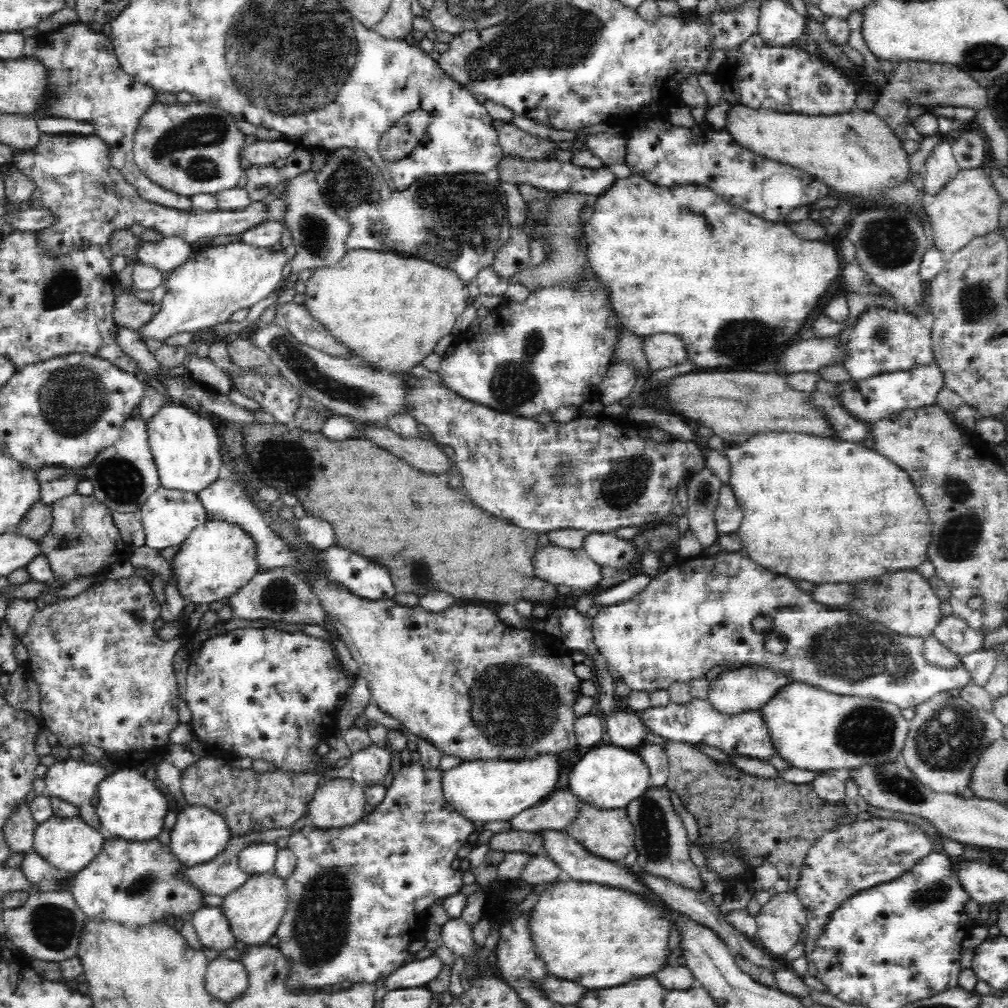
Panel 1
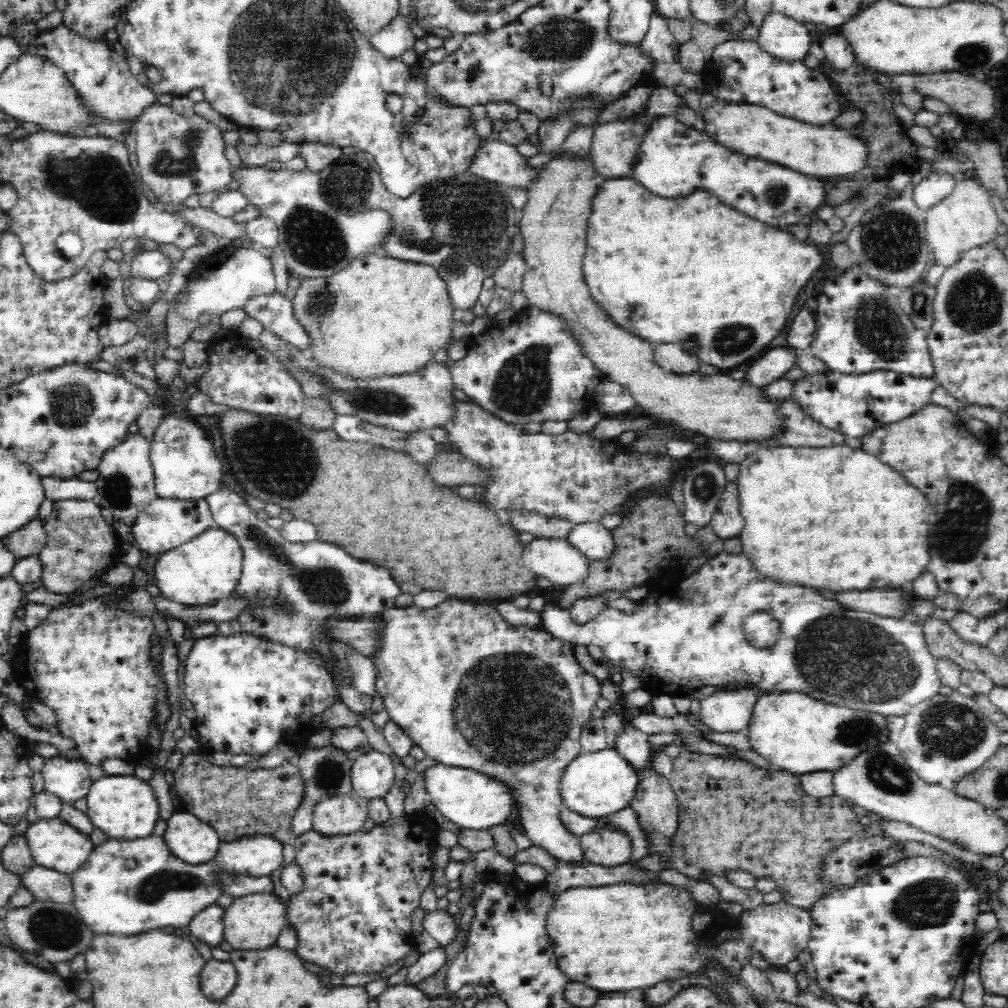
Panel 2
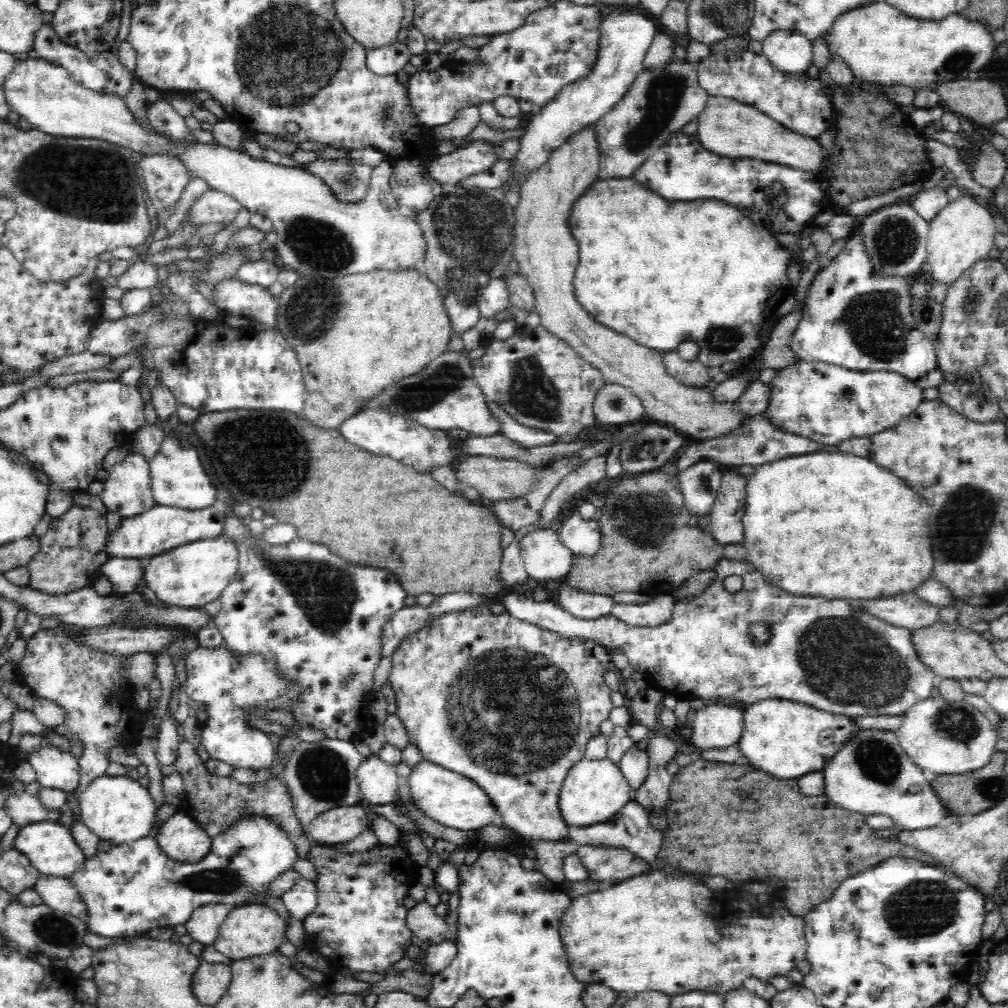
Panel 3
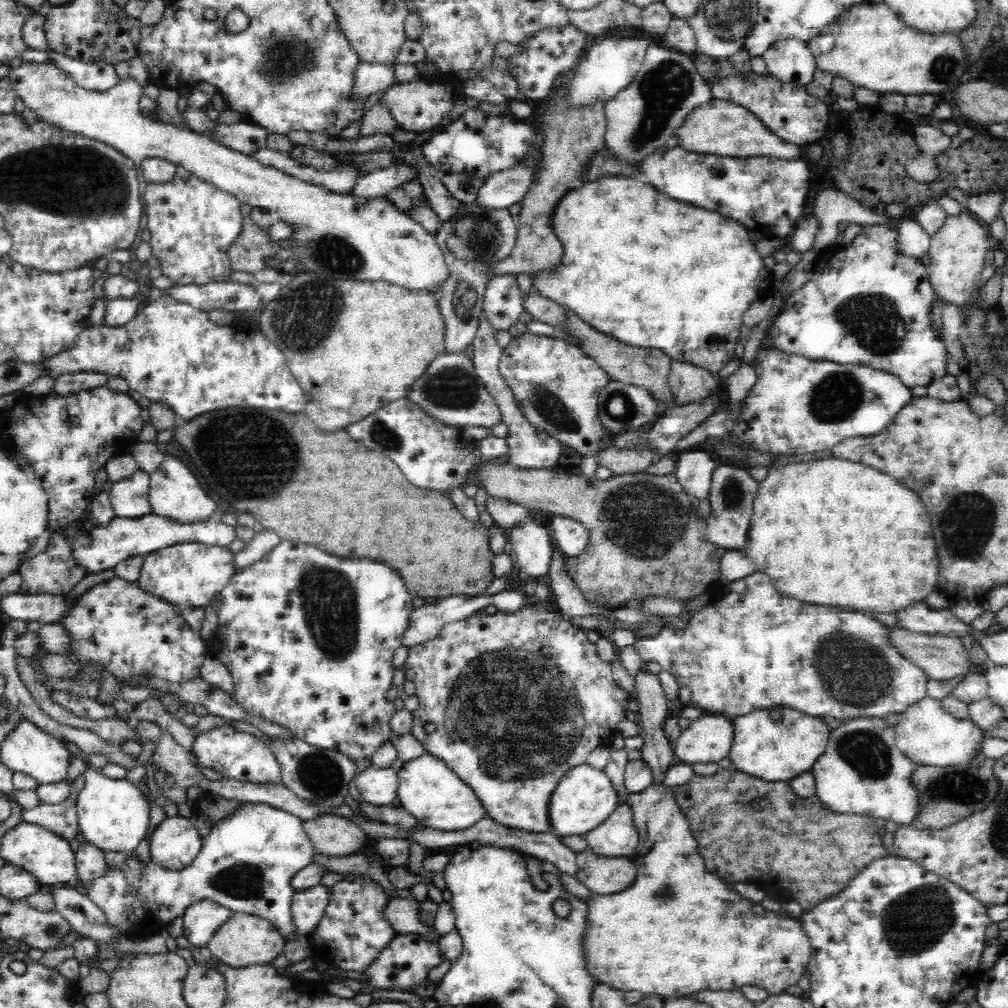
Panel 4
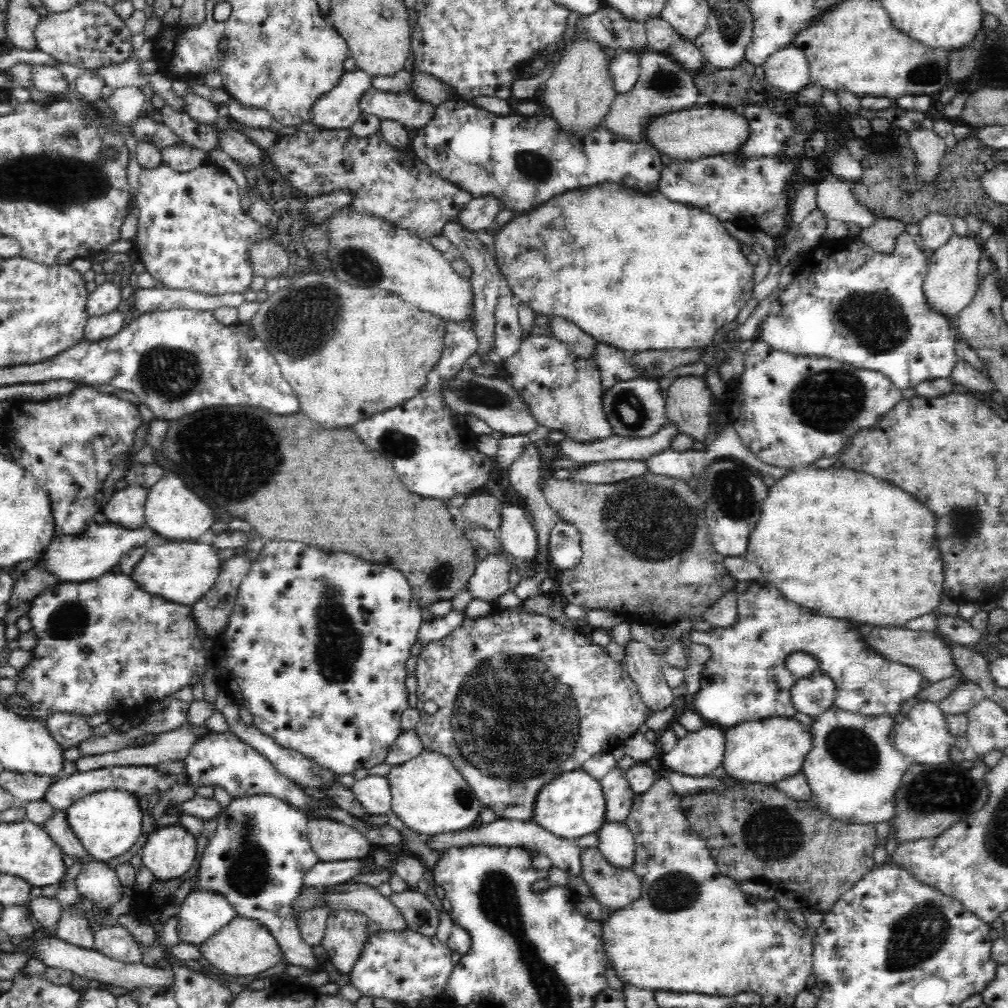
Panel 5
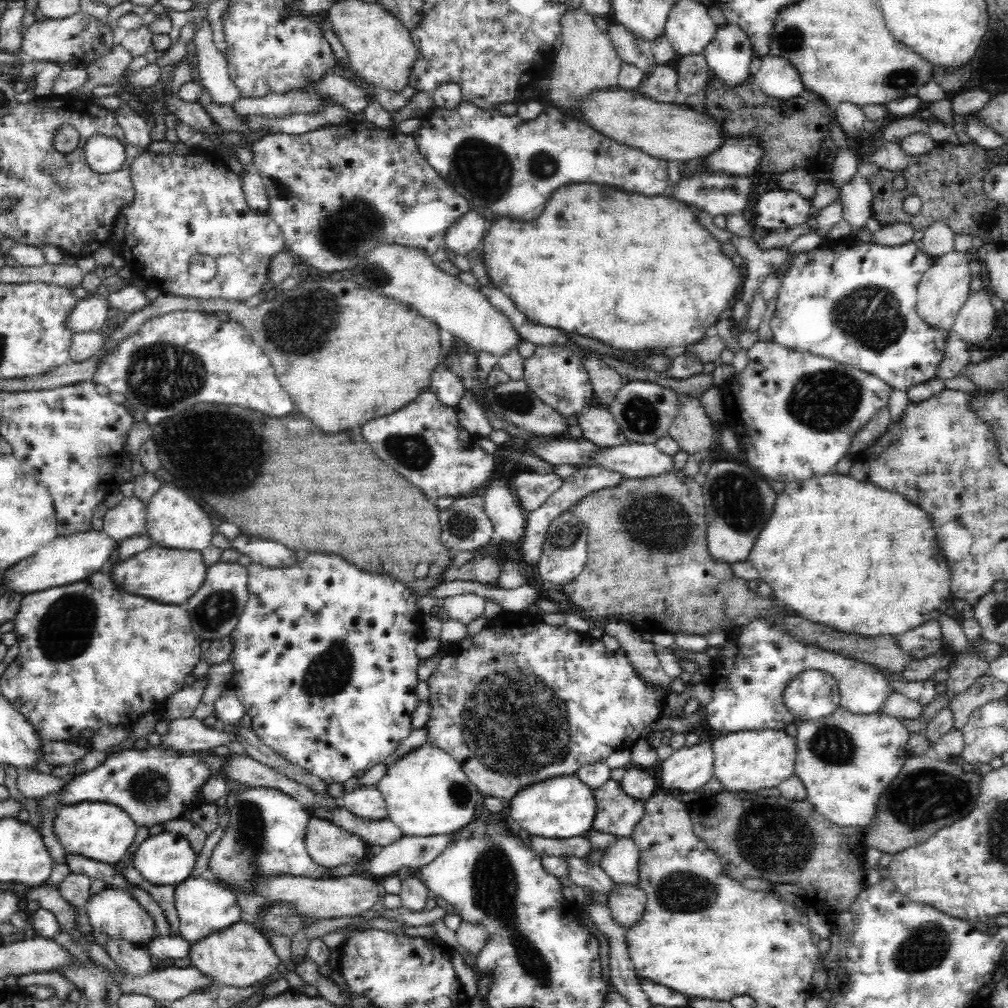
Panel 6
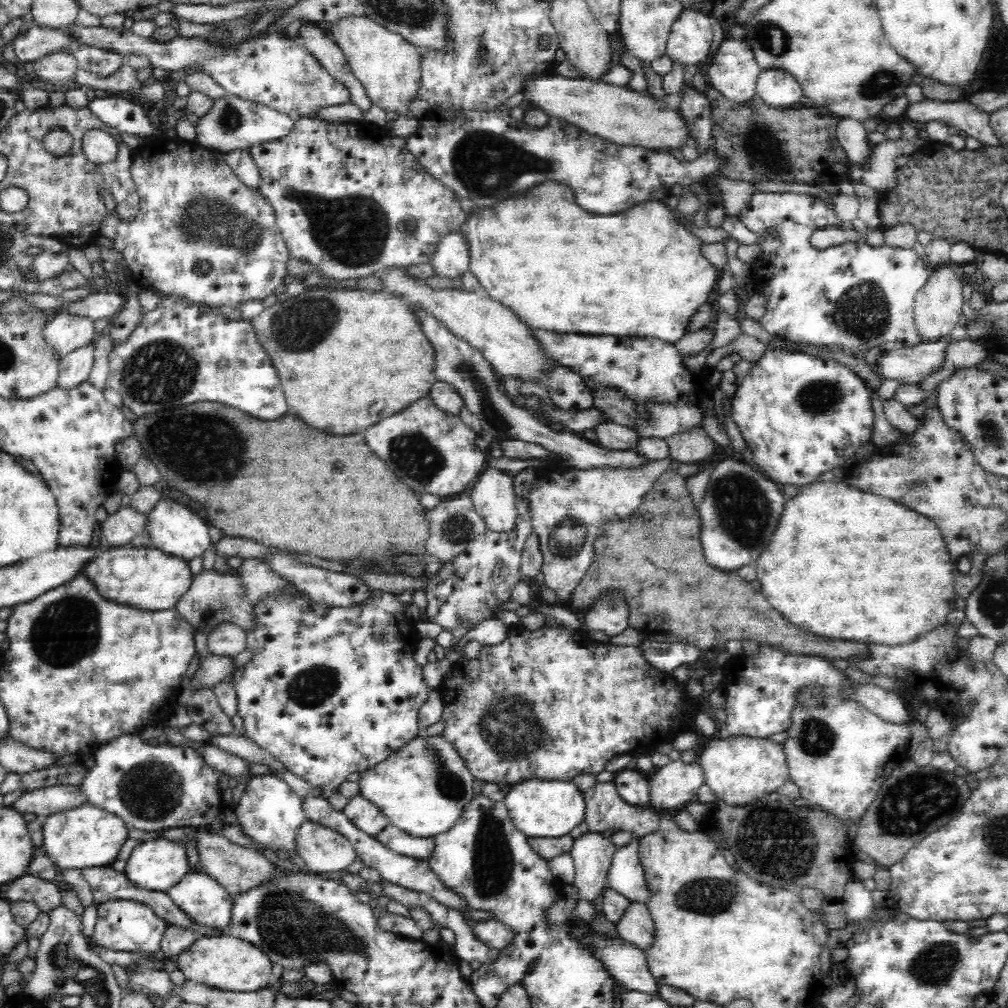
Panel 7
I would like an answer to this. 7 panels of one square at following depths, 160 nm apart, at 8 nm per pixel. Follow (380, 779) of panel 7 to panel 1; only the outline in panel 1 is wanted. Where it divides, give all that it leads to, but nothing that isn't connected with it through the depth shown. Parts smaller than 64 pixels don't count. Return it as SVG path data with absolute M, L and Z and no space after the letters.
M538 755L534 759L493 759L492 761L462 761L450 770L444 770L442 794L452 810L476 825L510 820L519 812L532 808L551 796L558 780L558 756Z

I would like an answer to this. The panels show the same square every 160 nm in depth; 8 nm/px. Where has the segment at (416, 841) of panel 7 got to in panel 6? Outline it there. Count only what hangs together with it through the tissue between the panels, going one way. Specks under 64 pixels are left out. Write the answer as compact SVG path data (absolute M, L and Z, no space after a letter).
M344 807L334 809L333 811L324 811L316 809L309 812L312 817L318 817L329 820L332 824L340 826L344 830L357 834L365 842L372 845L388 846L401 840L403 831L396 826L390 819L380 819L379 821L370 821L348 812Z

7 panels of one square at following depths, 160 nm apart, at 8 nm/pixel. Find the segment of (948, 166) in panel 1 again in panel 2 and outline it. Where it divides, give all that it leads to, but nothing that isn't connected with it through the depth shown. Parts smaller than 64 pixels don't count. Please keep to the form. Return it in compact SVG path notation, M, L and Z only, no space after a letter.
M929 173L913 188L916 207L924 214L932 210L942 199L948 198L955 187L956 179L950 174Z

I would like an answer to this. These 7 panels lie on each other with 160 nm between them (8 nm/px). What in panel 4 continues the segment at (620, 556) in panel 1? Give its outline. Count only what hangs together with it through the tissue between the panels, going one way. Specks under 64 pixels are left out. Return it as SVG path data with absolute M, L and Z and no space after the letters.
M555 516L550 524L550 535L556 551L564 557L577 557L587 546L588 534L583 523L565 517Z

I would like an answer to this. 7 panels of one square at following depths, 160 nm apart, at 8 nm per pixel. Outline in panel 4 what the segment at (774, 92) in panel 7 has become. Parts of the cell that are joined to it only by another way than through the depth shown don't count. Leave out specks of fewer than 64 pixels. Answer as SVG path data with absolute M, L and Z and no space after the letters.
M780 39L763 54L767 74L780 82L805 86L814 80L817 71L815 58L807 41Z

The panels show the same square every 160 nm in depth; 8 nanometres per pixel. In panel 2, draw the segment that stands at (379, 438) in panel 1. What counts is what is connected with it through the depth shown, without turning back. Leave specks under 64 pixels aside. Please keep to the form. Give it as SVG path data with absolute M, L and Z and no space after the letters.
M453 450L439 452L434 464L428 468L428 474L434 482L442 486L474 485L478 488L489 482L489 473L481 466L474 465L463 454Z

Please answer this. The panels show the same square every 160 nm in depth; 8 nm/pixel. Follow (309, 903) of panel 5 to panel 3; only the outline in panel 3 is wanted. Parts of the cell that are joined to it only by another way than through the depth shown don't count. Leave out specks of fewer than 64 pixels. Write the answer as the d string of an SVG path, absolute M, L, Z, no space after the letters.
M418 902L407 910L407 927L412 931L412 939L417 942L438 944L447 939L448 924L445 917L438 915L434 907Z

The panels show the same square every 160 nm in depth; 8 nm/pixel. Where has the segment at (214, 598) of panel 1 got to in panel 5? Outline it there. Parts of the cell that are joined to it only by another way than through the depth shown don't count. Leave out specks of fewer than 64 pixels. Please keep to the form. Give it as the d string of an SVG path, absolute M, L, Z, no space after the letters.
M206 540L172 541L147 549L130 577L142 590L176 604L191 606L208 592L219 576L222 561L215 547Z

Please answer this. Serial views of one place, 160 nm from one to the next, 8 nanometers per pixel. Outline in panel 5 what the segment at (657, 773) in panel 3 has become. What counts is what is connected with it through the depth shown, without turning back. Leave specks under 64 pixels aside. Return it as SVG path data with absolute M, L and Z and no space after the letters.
M631 637L623 648L624 662L631 680L638 688L644 704L652 711L664 710L672 705L675 696L662 673L662 660L648 644L637 642Z

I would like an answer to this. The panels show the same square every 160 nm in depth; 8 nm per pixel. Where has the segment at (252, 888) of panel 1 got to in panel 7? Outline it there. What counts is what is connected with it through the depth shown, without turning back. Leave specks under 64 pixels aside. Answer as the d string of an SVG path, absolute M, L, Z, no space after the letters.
M233 935L196 938L175 960L186 981L220 991L256 992L272 983L272 963L255 944Z

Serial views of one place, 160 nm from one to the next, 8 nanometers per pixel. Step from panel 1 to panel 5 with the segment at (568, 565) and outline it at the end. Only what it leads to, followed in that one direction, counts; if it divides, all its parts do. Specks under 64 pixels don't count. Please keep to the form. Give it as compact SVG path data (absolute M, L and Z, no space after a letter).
M502 502L502 517L496 535L501 540L503 548L514 559L530 560L538 556L539 546L536 532L533 526L530 526L530 518L526 516L524 509Z

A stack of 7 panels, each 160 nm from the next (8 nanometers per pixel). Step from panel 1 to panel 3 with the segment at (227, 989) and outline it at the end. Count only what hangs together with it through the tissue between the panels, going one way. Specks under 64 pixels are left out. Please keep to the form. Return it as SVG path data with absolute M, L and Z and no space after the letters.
M200 963L192 976L192 993L204 1006L214 1007L231 983L231 967L224 963Z

